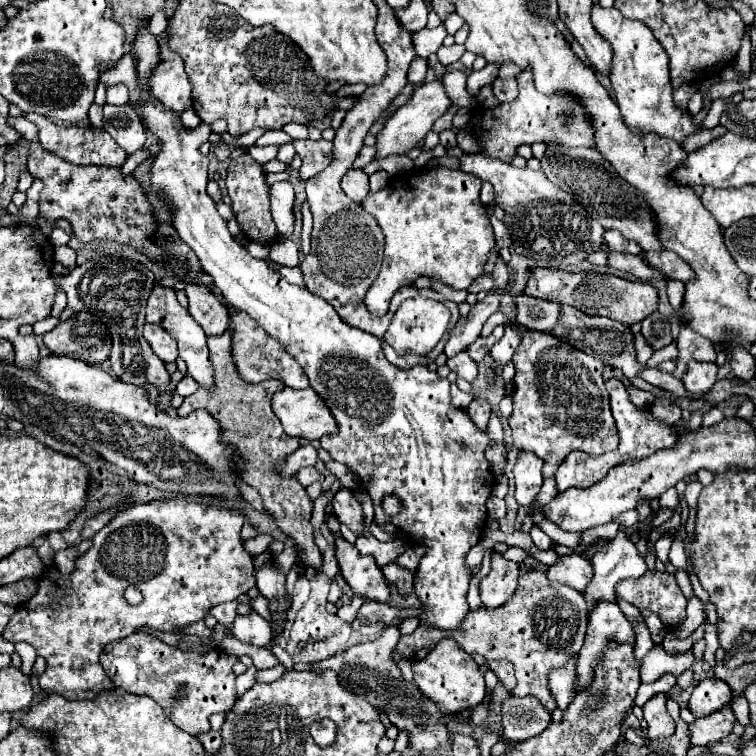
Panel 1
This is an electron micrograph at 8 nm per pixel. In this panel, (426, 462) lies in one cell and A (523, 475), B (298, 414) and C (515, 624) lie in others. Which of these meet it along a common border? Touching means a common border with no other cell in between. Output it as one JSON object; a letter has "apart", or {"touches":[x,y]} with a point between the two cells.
{"A":"apart","B":{"touches":[328,410]},"C":{"touches":[445,629]}}

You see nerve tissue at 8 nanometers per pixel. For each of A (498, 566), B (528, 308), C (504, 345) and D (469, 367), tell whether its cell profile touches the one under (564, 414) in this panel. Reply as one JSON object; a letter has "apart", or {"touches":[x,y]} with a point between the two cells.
{"A":"apart","B":{"touches":[529,328]},"C":{"touches":[519,342]},"D":"apart"}

